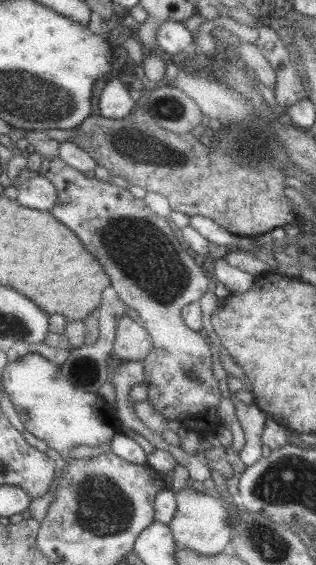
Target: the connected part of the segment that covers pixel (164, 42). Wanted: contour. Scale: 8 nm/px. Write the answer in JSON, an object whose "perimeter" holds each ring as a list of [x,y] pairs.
{"perimeter":[[[168,20],[160,25],[154,40],[156,40],[158,52],[173,59],[194,42],[194,35],[188,32],[181,22]]]}

